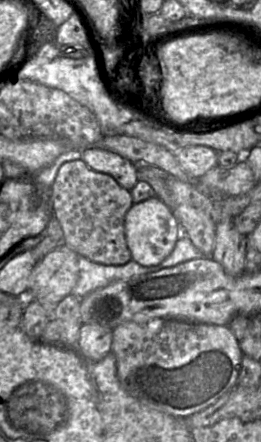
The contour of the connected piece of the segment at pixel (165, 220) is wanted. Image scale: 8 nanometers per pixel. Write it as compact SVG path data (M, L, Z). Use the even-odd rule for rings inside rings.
M157 196L131 206L125 215L124 230L132 259L143 266L160 264L171 254L181 236L181 226L174 212Z

